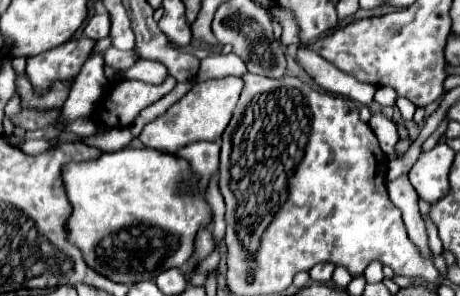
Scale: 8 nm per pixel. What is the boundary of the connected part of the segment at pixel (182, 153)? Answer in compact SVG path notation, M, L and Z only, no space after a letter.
M200 141L176 151L178 157L186 159L192 171L192 179L186 179L180 183L178 193L180 195L202 195L206 197L206 189L214 173L218 171L218 153L220 143L216 141Z

